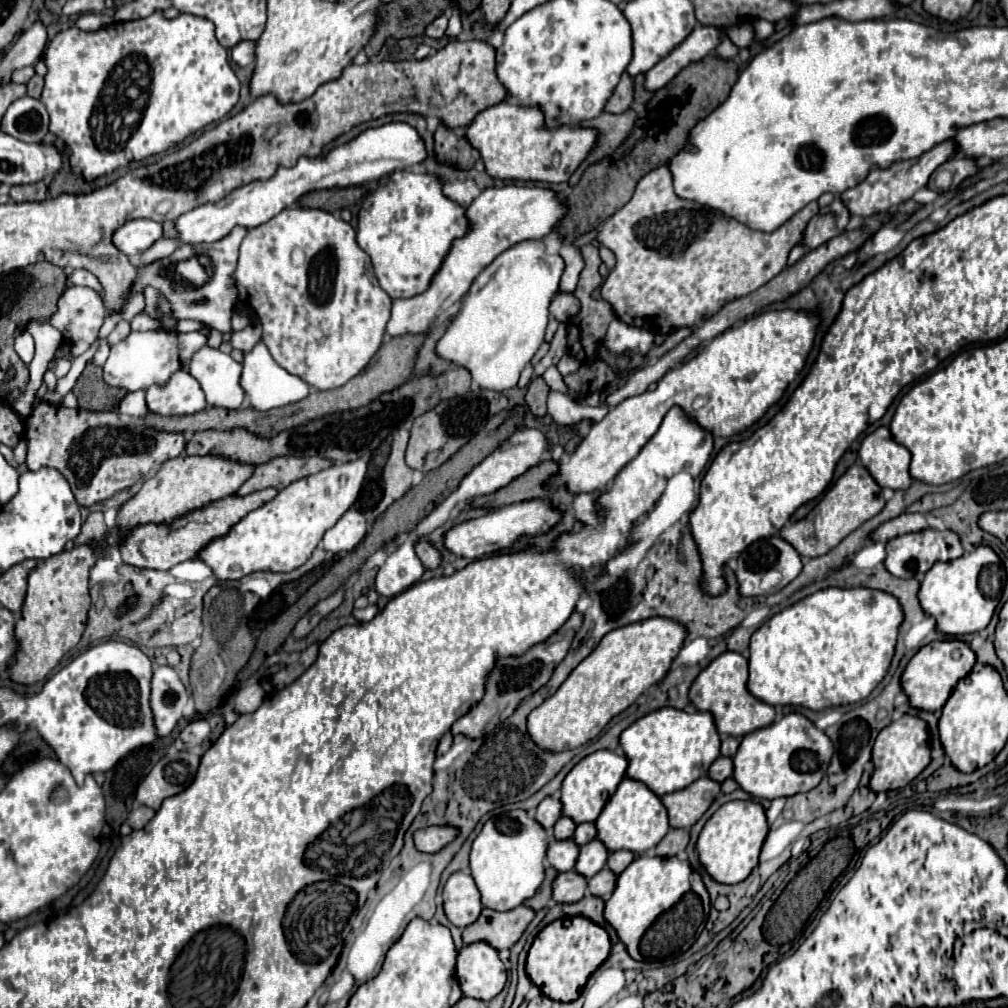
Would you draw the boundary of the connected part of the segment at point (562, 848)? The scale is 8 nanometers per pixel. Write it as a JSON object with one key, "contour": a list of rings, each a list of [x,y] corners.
{"contour":[[[572,839],[554,841],[554,843],[548,845],[546,859],[548,859],[548,863],[550,863],[558,873],[572,871],[572,869],[574,869],[574,863],[576,863],[576,859],[578,859],[578,851],[580,851],[580,847],[578,847]]]}

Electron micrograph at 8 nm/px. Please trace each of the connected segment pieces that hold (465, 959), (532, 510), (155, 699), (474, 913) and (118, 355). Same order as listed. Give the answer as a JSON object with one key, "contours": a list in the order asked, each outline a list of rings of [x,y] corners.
{"contours":[[[[470,943],[456,957],[456,979],[466,997],[490,1001],[506,983],[506,967],[488,943]]],[[[522,501],[522,503],[514,503],[508,507],[500,507],[490,511],[488,515],[464,521],[454,525],[452,529],[448,529],[444,533],[444,547],[464,559],[480,559],[484,555],[492,555],[496,551],[508,549],[512,547],[512,543],[520,537],[520,535],[538,535],[548,531],[550,527],[554,527],[560,521],[562,513],[554,511],[550,507],[548,501]]],[[[168,665],[156,667],[150,681],[150,709],[158,737],[172,733],[182,719],[182,709],[188,703],[188,691],[176,671]]],[[[454,873],[444,885],[444,913],[458,929],[468,927],[482,911],[478,887],[468,873]]],[[[132,331],[124,341],[110,349],[104,363],[104,381],[110,387],[122,387],[126,391],[148,389],[154,383],[166,383],[174,371],[186,367],[190,355],[206,345],[204,333],[174,333],[174,331]]]]}

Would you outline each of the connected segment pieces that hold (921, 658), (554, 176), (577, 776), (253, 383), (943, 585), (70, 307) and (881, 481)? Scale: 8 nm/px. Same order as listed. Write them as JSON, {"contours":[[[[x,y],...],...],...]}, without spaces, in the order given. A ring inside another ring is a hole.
{"contours":[[[[932,641],[928,645],[924,645],[906,665],[902,677],[900,677],[900,685],[902,691],[906,693],[910,705],[914,709],[924,709],[924,711],[940,711],[946,703],[946,699],[950,697],[954,685],[966,677],[972,667],[976,663],[976,655],[972,653],[972,649],[962,643],[962,641]],[[952,651],[960,651],[960,659],[952,659]]],[[[500,101],[498,105],[480,111],[466,127],[464,137],[480,153],[486,173],[494,179],[562,183],[568,181],[568,177],[592,151],[596,135],[596,129],[582,127],[546,129],[538,107],[520,107],[512,101]]],[[[596,751],[586,755],[580,763],[574,765],[574,769],[562,781],[562,795],[560,795],[562,815],[570,817],[574,823],[596,821],[606,803],[606,797],[610,797],[616,791],[618,783],[624,779],[626,767],[628,767],[626,757],[620,757],[612,751]]],[[[262,341],[250,353],[244,355],[242,365],[244,365],[244,371],[242,371],[240,383],[246,391],[250,407],[258,407],[258,411],[284,407],[286,403],[296,403],[298,399],[304,399],[306,395],[310,395],[310,385],[302,383],[302,379],[298,379],[296,375],[290,375],[288,371],[278,367],[278,363],[274,363],[270,351],[266,349],[266,345]]],[[[976,547],[972,553],[954,561],[936,563],[920,581],[918,599],[924,613],[936,619],[938,631],[954,637],[982,631],[990,623],[1000,601],[1002,575],[1004,571],[996,553],[990,547]]],[[[68,287],[58,301],[58,313],[50,323],[62,331],[74,355],[82,355],[98,337],[106,309],[102,297],[90,287]]],[[[878,427],[866,435],[860,443],[858,457],[880,487],[890,487],[894,491],[910,487],[912,477],[908,465],[912,455],[892,439],[888,427]]]]}

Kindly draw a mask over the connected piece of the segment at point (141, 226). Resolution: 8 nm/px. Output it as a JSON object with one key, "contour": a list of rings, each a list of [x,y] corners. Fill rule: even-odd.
{"contour":[[[132,219],[126,221],[112,233],[112,243],[126,257],[136,259],[146,251],[154,241],[162,237],[162,225],[150,219]]]}

